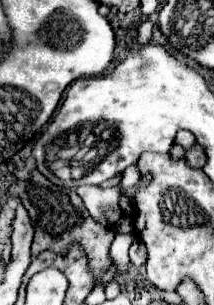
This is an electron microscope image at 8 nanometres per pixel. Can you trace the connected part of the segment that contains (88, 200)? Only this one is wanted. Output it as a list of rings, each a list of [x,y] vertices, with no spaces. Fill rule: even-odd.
[[[78,186],[76,194],[84,200],[86,210],[90,212],[90,216],[102,224],[112,228],[120,218],[122,218],[122,210],[120,210],[120,198],[122,198],[122,188],[114,186],[114,188],[100,188],[100,186]]]

